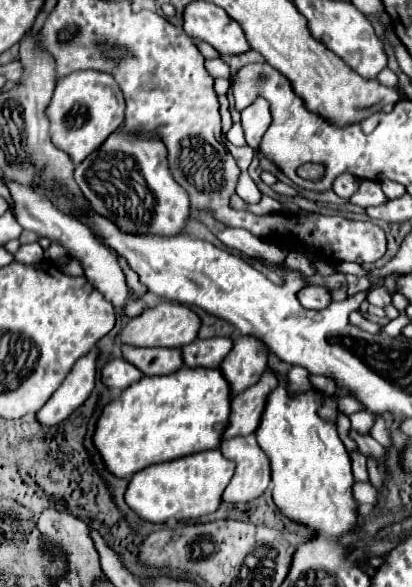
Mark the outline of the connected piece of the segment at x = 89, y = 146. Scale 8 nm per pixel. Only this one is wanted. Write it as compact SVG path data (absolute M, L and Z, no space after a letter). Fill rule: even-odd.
M94 69L74 71L56 81L54 95L46 107L46 117L50 121L52 143L78 165L122 125L124 97L112 75ZM72 109L76 109L76 113L72 113Z

